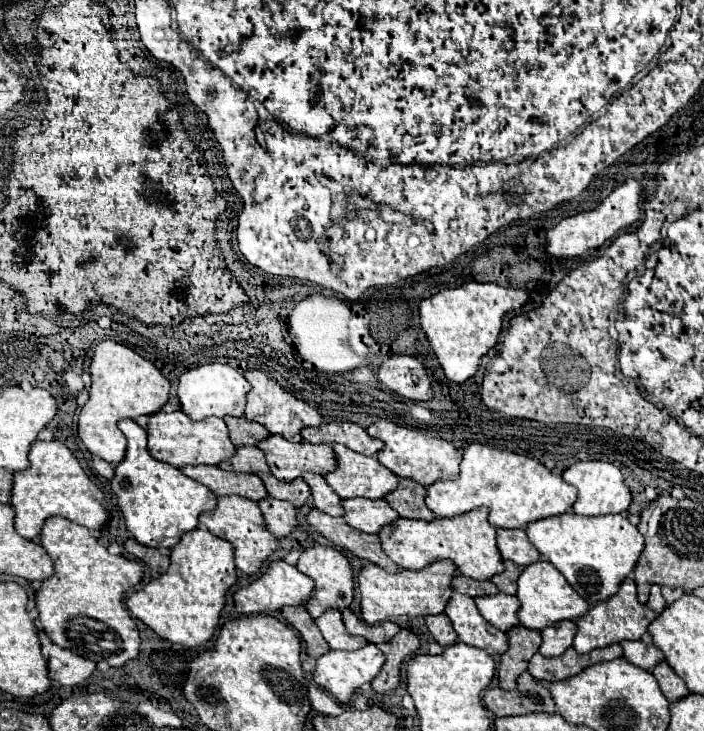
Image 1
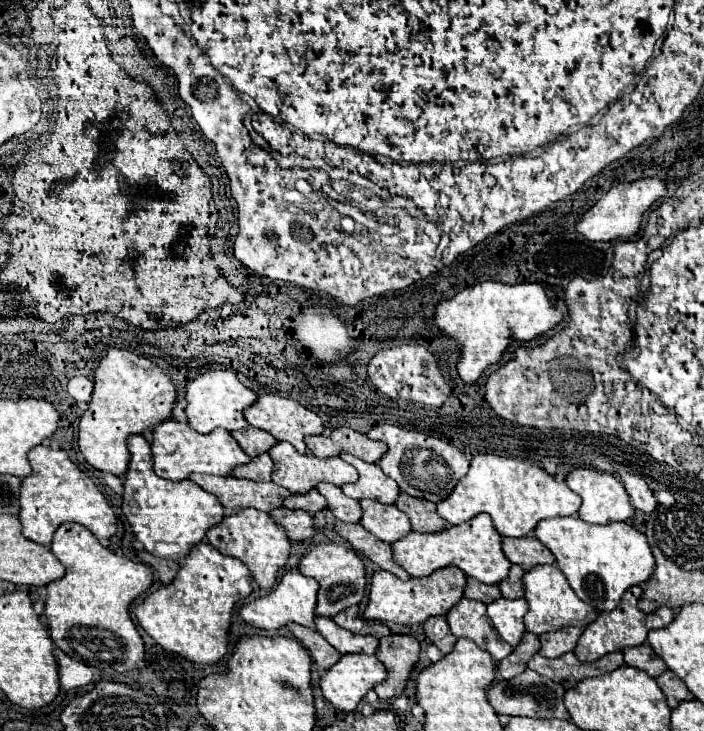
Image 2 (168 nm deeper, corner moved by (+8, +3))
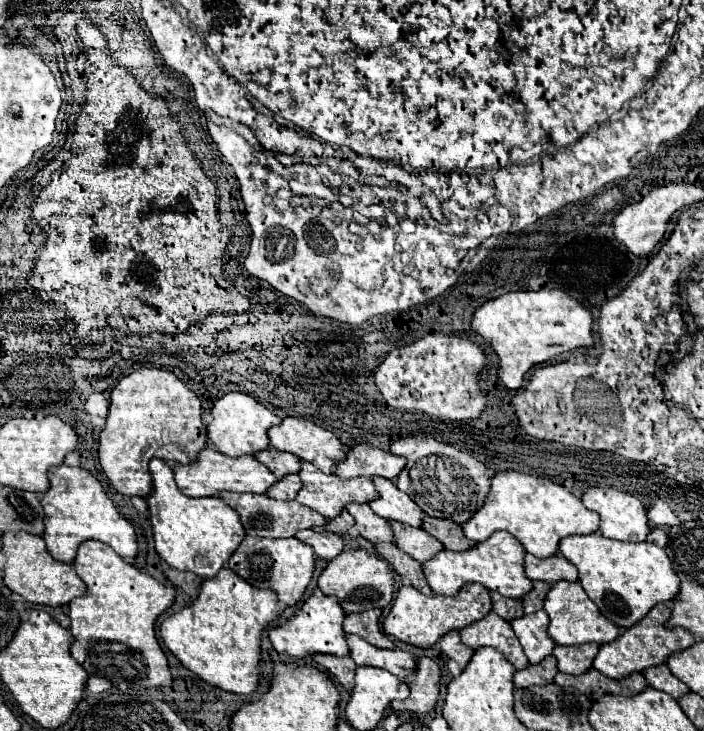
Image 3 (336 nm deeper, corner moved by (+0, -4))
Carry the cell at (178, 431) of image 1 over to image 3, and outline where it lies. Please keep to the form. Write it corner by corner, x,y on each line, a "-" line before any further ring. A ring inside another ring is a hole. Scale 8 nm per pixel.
204,448
198,454
198,460
194,464
174,464
174,478
176,478
178,488
190,498
218,496
220,492
264,494
272,484
278,482
274,478
274,474
264,464
260,464
254,456
230,458
230,456
222,456
220,452
216,452
212,448

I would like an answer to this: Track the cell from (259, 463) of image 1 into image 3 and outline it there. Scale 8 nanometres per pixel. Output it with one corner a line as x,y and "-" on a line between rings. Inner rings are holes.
290,474
286,478
282,478
280,482
276,482
268,492
266,496
270,498
276,498
276,500
296,500
296,494
300,492
302,488
302,480
298,474

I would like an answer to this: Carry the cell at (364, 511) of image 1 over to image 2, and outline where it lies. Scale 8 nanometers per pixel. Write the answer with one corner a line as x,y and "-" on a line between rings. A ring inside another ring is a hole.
358,501
362,505
362,519
360,525
374,533
378,539
386,543
398,541
402,535
412,531
408,517
398,511
394,505
382,505
378,501

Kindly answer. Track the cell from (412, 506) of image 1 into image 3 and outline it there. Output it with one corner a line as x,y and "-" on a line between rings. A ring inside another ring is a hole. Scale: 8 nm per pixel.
426,516
424,530
428,534
432,534
434,538
438,538
446,546
446,550
452,550
452,552
464,552
464,550
476,546
476,542
466,538
462,528
458,524
454,524
452,520
442,520
442,518

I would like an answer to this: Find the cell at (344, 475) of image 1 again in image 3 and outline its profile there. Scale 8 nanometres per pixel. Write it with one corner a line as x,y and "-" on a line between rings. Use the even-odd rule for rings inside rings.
372,478
376,490
380,492
380,498
370,502
370,508
386,518
386,520
398,520
402,524
414,526
414,528
422,528
422,518
424,512
418,508
416,502
410,500
408,494
404,494
402,490
396,488
396,484
392,480
386,478

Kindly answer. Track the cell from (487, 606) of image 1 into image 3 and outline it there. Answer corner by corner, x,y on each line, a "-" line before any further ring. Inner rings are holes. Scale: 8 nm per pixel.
544,610
518,618
510,624
512,624
512,630
516,632
530,664
540,664
546,656
552,654
556,644
554,644
554,640
550,640
550,636
546,632
546,624
550,624
550,620

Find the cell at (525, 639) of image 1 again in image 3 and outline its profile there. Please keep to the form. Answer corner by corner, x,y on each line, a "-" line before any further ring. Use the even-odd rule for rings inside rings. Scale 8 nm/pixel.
548,656
540,664
530,664
528,668
518,670
514,674
514,686
516,688
528,688
528,686
534,686
534,684
550,684
556,674
558,674
556,658

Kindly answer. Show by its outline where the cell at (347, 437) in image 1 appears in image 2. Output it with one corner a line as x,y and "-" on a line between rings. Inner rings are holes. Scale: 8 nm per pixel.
338,427
320,435
310,435
306,437
306,447
320,459
346,451
368,463
376,463
386,451
386,445
382,441
372,441
350,427

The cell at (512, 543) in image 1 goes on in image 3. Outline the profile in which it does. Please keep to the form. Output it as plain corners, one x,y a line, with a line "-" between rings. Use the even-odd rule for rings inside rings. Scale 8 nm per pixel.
526,554
526,574
530,580
544,580
556,584
560,580
578,582
578,570
562,554
552,558
534,558

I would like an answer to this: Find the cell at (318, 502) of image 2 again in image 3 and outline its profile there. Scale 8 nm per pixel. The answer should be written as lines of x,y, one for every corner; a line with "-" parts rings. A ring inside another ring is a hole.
344,510
338,518
328,520
326,532
336,532
336,534
348,534
348,530
354,526
354,518

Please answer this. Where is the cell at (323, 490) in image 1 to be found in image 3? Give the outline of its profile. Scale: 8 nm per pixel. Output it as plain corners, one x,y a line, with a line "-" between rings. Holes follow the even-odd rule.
350,504
348,512
356,520
354,528
360,532
360,536
364,536
366,540
370,540
372,544
396,542
390,522
382,520
380,516
376,516
368,504

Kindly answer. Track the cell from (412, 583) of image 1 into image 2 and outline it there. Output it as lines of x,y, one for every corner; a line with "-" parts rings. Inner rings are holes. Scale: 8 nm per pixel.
450,565
434,571
430,577
410,577
408,581
398,579
388,571
376,571
370,577
370,595
368,605
364,609
366,621
388,621
388,623
424,623
432,615
446,615
446,611
462,599
462,589
466,583
466,575

